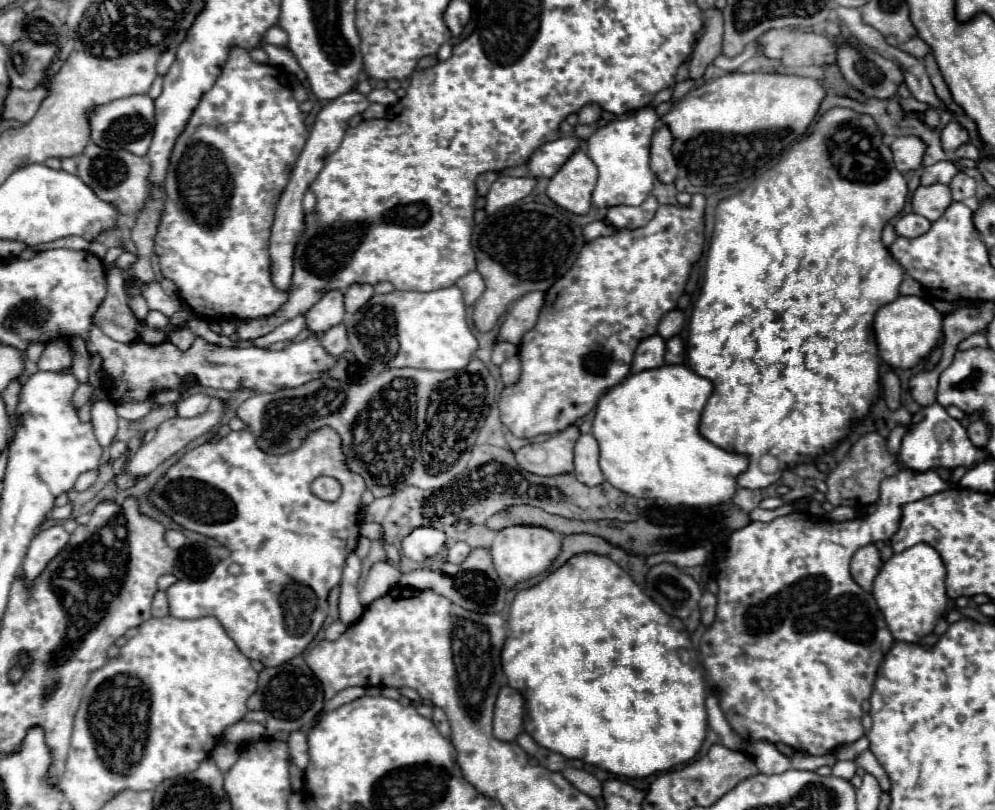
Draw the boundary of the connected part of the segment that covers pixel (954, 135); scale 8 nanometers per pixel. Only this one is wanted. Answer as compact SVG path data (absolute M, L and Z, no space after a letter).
M949 122L941 132L941 144L947 154L955 154L955 150L969 142L969 132L959 122Z

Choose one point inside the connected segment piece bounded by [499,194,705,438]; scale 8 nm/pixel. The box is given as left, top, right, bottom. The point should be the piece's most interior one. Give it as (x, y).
(619, 287)

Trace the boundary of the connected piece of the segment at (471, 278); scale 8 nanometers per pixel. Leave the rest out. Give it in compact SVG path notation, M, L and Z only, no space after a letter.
M477 270L473 272L467 272L465 276L461 276L461 280L457 280L457 286L461 288L463 292L463 300L465 300L465 306L473 306L475 300L483 294L485 290L485 284L483 284L483 278Z

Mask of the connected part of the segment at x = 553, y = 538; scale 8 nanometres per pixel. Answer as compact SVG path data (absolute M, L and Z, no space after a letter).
M509 526L497 532L495 542L491 546L491 556L497 574L501 576L505 586L513 588L517 582L541 574L559 554L559 548L561 548L561 536L553 530L539 528L539 526Z

